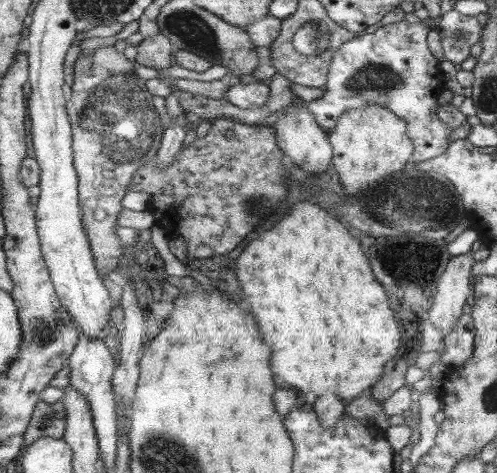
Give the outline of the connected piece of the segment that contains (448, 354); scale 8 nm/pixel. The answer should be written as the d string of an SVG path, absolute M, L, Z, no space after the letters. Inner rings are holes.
M464 311L453 324L451 332L443 339L444 348L440 361L448 368L461 366L471 358L474 348L473 319L469 311Z

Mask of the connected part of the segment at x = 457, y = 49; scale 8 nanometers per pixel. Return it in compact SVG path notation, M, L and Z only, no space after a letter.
M454 9L441 15L437 28L443 49L443 58L460 64L469 56L469 47L479 40L481 26L473 16L462 16Z

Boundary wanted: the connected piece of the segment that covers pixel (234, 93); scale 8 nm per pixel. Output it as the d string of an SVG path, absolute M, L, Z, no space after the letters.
M242 80L229 86L225 91L225 100L243 110L262 110L263 103L269 97L268 86L254 80Z

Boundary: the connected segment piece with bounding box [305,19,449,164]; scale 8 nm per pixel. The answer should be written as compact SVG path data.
M403 19L379 27L372 33L362 32L339 46L330 62L322 96L305 103L319 127L328 131L347 110L377 103L406 121L407 136L414 143L413 164L443 154L447 150L445 138L449 130L435 116L435 100L441 78L435 76L437 62L427 50L427 32L429 26L425 22L409 23Z

